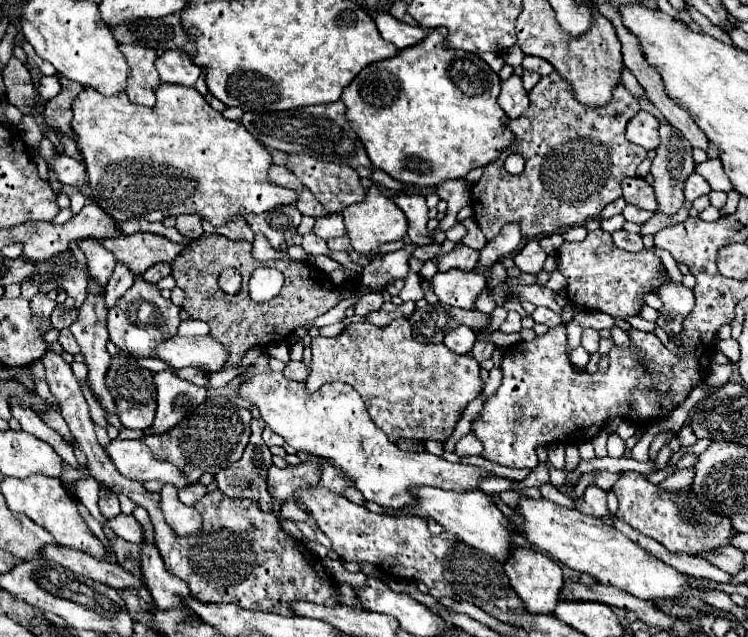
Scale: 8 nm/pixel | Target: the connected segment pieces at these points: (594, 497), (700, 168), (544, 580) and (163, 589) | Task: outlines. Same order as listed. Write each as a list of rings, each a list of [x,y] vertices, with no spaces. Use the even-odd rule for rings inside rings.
[[[588,485],[582,499],[574,505],[574,509],[580,509],[582,513],[588,513],[588,515],[596,515],[598,519],[604,519],[608,513],[608,507],[606,507],[606,491],[600,489],[598,485]]]
[[[718,159],[704,161],[704,163],[696,165],[696,173],[700,173],[710,183],[710,187],[714,191],[730,191],[732,189],[732,185],[730,185],[730,181],[722,169],[722,163]]]
[[[514,545],[508,561],[504,563],[504,571],[510,579],[512,589],[526,603],[526,609],[530,613],[552,613],[554,611],[554,605],[558,603],[558,593],[560,593],[564,581],[562,581],[562,569],[558,567],[558,563],[554,563],[552,557],[548,557],[540,551],[528,549],[528,547]]]
[[[142,541],[140,565],[142,565],[144,583],[146,583],[152,599],[154,599],[154,603],[160,609],[182,607],[180,595],[188,597],[190,589],[186,589],[186,583],[182,583],[182,579],[178,579],[166,571],[164,561],[162,561],[156,545]]]

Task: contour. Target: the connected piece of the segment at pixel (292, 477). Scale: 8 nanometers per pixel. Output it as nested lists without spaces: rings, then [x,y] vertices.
[[[308,459],[298,465],[288,465],[286,469],[278,469],[276,465],[268,467],[268,491],[280,503],[292,499],[294,489],[306,485],[318,485],[322,475],[322,463],[318,459]]]

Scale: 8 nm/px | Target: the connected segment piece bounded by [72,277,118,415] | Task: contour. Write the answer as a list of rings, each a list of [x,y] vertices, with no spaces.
[[[92,277],[88,281],[88,295],[86,295],[86,301],[80,309],[80,315],[78,319],[74,321],[72,325],[72,333],[80,345],[80,351],[84,355],[84,363],[88,367],[88,383],[90,383],[90,389],[94,393],[94,397],[102,403],[102,409],[110,415],[118,415],[116,411],[116,405],[114,405],[114,397],[110,395],[108,387],[106,387],[106,373],[108,373],[108,367],[110,367],[110,353],[106,351],[106,343],[108,343],[108,329],[106,329],[106,317],[108,317],[108,307],[106,307],[106,301],[104,301],[104,287],[98,285],[98,281]]]

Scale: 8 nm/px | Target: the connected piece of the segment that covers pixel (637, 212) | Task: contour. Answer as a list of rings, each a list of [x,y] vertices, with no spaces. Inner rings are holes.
[[[626,205],[626,209],[624,209],[624,219],[626,221],[632,221],[632,223],[646,223],[654,213],[652,211],[642,211],[642,209],[638,209],[638,207],[634,207],[634,205]]]

